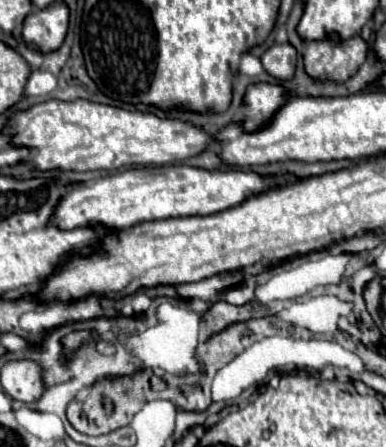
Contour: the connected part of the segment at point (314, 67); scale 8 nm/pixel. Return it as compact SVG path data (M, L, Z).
M338 37L324 41L310 41L304 51L306 73L316 81L344 83L366 61L368 47L362 37L338 41Z

